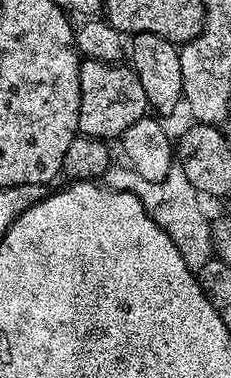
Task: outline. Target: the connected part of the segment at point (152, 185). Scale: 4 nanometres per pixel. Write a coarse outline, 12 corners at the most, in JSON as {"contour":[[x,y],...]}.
{"contour":[[174,166],[132,174],[145,213],[194,274],[214,259],[202,197]]}

